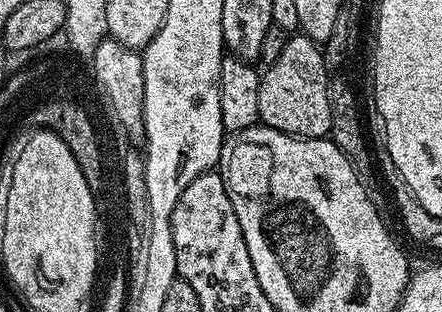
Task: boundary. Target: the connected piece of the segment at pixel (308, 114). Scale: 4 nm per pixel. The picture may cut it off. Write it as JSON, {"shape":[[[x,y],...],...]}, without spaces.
{"shape":[[[301,31],[288,36],[281,56],[262,70],[257,91],[260,122],[290,137],[327,137],[331,132],[331,91],[324,50],[320,42],[309,39]]]}

